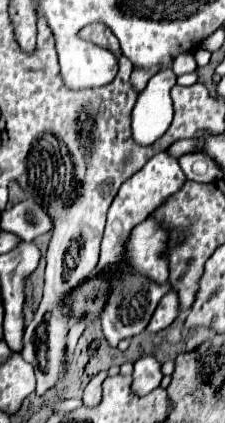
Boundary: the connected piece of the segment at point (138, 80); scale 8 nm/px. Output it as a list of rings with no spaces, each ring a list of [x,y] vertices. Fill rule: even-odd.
[[[133,70],[133,74],[131,74],[131,84],[133,84],[133,88],[139,92],[139,90],[143,90],[143,86],[147,84],[149,78],[151,78],[151,74],[147,74],[147,70]]]

